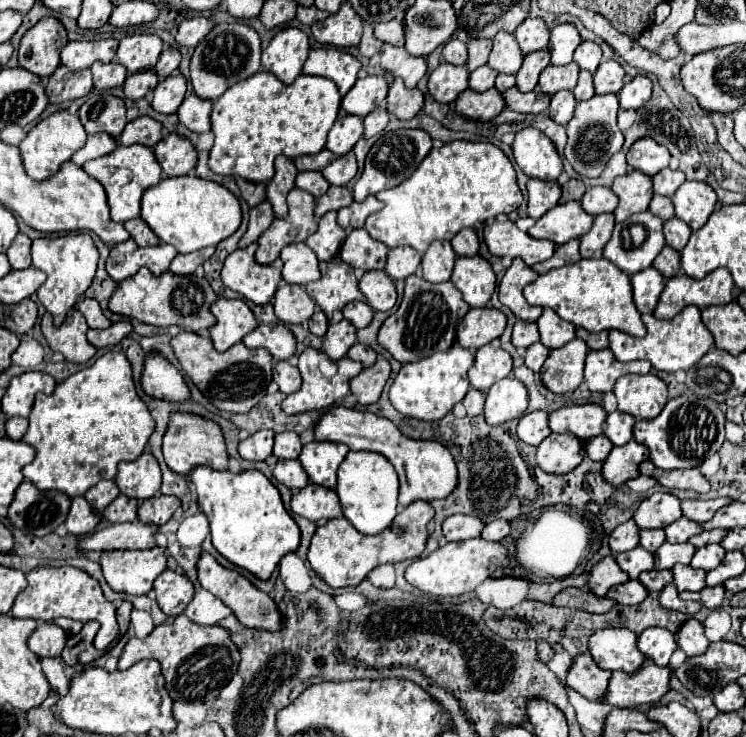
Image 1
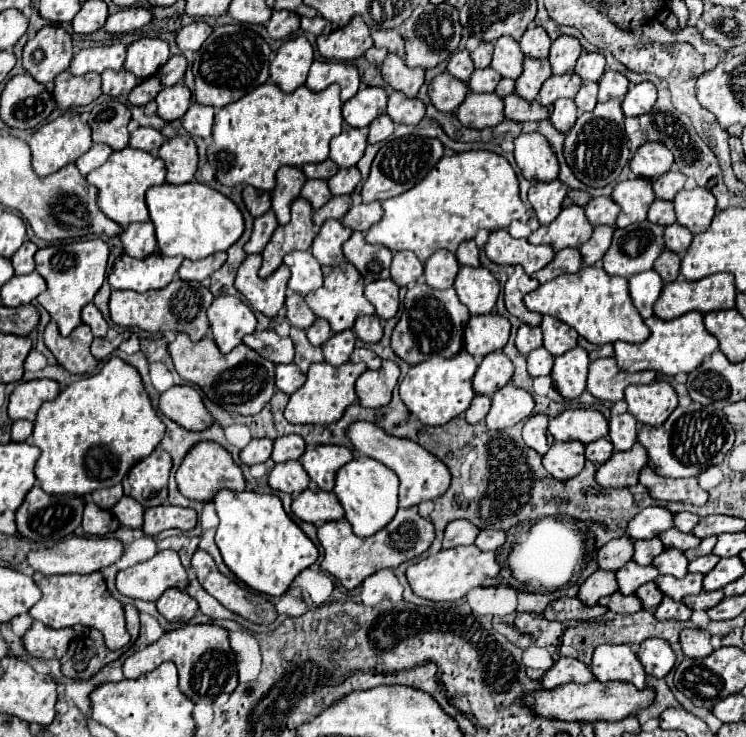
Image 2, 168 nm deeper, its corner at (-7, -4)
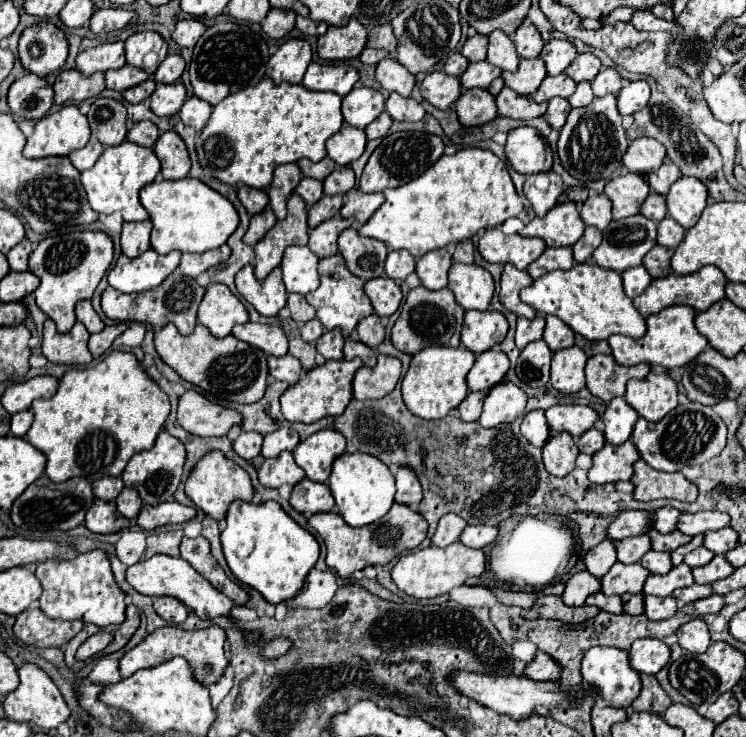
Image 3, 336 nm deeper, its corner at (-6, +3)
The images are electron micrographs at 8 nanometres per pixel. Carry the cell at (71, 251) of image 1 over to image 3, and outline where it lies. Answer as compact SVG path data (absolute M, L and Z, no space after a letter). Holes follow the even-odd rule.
M77 230L61 236L49 236L41 240L29 256L29 270L41 280L39 288L33 292L37 306L57 324L61 334L69 332L75 324L75 304L79 300L89 300L109 270L113 260L113 242L105 232Z

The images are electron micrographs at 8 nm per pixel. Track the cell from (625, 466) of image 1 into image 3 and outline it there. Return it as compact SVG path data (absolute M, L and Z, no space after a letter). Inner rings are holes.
M631 440L621 446L605 444L601 452L593 454L593 466L589 470L589 480L593 484L607 484L617 480L631 480L633 464L637 462L639 452Z

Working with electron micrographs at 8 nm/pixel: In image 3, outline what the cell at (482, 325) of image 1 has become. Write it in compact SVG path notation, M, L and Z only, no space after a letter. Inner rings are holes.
M469 310L465 312L461 328L461 344L471 352L481 354L485 350L491 350L495 344L501 344L507 328L507 320L501 312Z

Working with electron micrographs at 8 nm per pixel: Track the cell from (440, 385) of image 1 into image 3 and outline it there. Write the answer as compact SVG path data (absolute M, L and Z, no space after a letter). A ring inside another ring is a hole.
M429 346L429 348L417 352L411 358L411 366L401 382L403 400L405 400L405 406L409 408L409 412L413 412L415 416L425 418L425 420L445 418L467 396L469 388L467 388L465 376L471 370L473 362L475 362L475 354L461 346L459 348Z

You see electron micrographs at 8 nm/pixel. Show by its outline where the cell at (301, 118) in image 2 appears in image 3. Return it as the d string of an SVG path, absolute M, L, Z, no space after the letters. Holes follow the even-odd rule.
M265 78L253 88L227 96L213 108L195 150L201 168L217 180L229 186L245 184L265 190L273 180L275 166L301 158L323 160L327 156L325 142L339 132L341 124L341 96L335 92L313 92L289 82L275 86L273 80Z

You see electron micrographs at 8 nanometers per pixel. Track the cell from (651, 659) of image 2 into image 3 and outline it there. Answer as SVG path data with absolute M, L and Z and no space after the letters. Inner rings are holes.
M635 640L629 650L629 664L641 674L657 674L669 662L669 646L663 640Z

